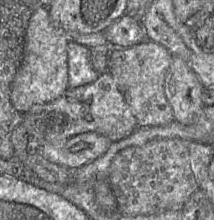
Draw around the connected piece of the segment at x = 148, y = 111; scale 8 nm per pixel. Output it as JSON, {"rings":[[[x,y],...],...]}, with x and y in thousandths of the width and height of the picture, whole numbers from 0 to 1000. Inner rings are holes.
{"rings":[[[678,177],[607,214],[514,227],[505,323],[617,500],[645,577],[771,573],[813,545],[804,491],[766,418],[771,355],[804,259],[766,209]]]}

